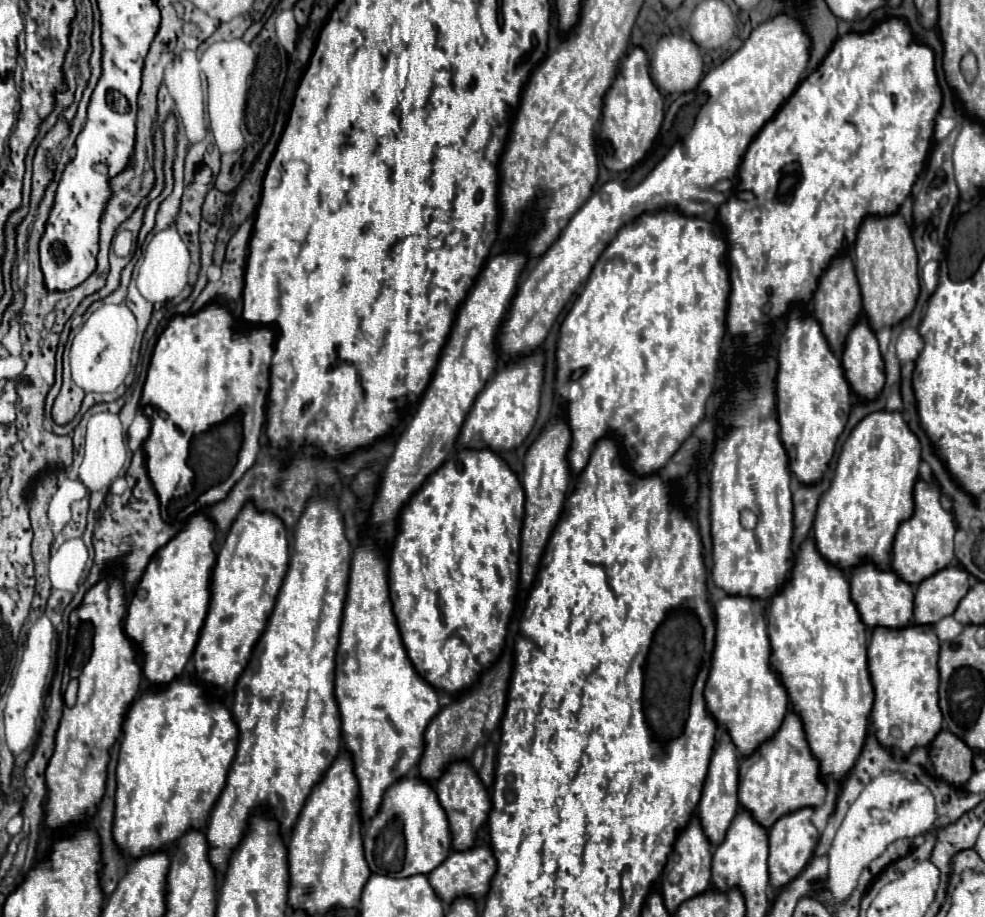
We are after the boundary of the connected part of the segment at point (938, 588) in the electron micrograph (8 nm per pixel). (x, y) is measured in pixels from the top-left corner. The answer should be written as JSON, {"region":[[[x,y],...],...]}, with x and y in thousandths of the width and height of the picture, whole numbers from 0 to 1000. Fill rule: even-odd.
{"region":[[[961,618],[935,634],[929,644],[927,679],[949,682],[957,673],[968,671],[972,658],[984,647],[984,642],[984,625],[976,618]]]}

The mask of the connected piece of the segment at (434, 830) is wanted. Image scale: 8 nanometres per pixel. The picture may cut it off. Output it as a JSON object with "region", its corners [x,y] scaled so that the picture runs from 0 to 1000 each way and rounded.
{"region":[[[421,843],[397,856],[389,869],[385,887],[371,900],[371,937],[377,952],[411,959],[415,954],[436,954],[458,928],[458,908],[450,880],[440,858]]]}

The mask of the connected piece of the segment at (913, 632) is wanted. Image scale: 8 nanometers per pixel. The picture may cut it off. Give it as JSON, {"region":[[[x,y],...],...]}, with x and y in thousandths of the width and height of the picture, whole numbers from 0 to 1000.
{"region":[[[923,682],[919,686],[896,686],[890,684],[884,690],[884,701],[882,701],[882,734],[884,734],[884,745],[888,751],[888,767],[884,775],[884,793],[886,799],[890,802],[890,808],[896,815],[911,817],[919,826],[923,826],[929,817],[933,815],[943,815],[947,806],[955,797],[955,775],[953,775],[953,730],[951,730],[951,716],[953,716],[953,699],[947,688],[947,684],[931,684]]]}

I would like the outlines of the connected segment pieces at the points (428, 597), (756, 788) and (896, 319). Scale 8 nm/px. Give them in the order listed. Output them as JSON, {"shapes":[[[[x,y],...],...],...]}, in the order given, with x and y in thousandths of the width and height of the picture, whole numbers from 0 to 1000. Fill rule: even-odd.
{"shapes":[[[[464,490],[458,494],[458,498],[429,527],[429,531],[415,544],[415,549],[409,553],[405,562],[405,583],[399,590],[397,603],[395,603],[395,647],[399,658],[399,668],[403,673],[403,682],[409,695],[409,703],[413,708],[413,714],[423,730],[423,734],[444,754],[452,754],[456,758],[466,758],[509,714],[513,708],[513,695],[515,695],[515,682],[519,677],[519,671],[523,666],[523,651],[525,651],[525,601],[529,592],[529,570],[533,564],[533,538],[523,520],[523,516],[496,490],[488,492],[476,492],[476,490]]],[[[801,773],[789,802],[750,834],[750,878],[781,906],[801,884],[836,878],[838,865],[840,858],[831,850],[831,832],[821,819],[813,784]]],[[[913,232],[903,237],[880,237],[870,254],[866,278],[876,324],[876,344],[882,357],[890,363],[896,357],[907,357],[921,348],[933,324],[933,293],[931,274],[917,237]]]]}

